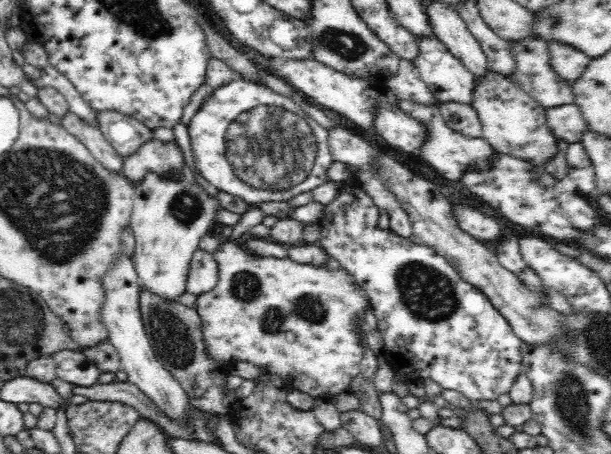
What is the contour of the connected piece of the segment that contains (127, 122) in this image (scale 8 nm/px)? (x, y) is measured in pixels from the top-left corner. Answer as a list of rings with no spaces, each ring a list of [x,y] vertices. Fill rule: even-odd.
[[[100,111],[99,120],[105,140],[124,158],[135,154],[146,140],[152,139],[151,129],[130,116]]]

